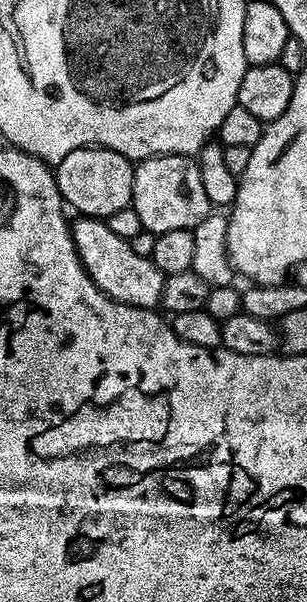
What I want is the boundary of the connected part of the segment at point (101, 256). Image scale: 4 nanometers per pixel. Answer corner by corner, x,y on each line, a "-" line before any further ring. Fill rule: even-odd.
75,217
72,222
74,247
88,272
88,276
106,293
106,297
129,306
154,308
162,301
163,275
149,258
141,258
132,252
125,242
101,218

